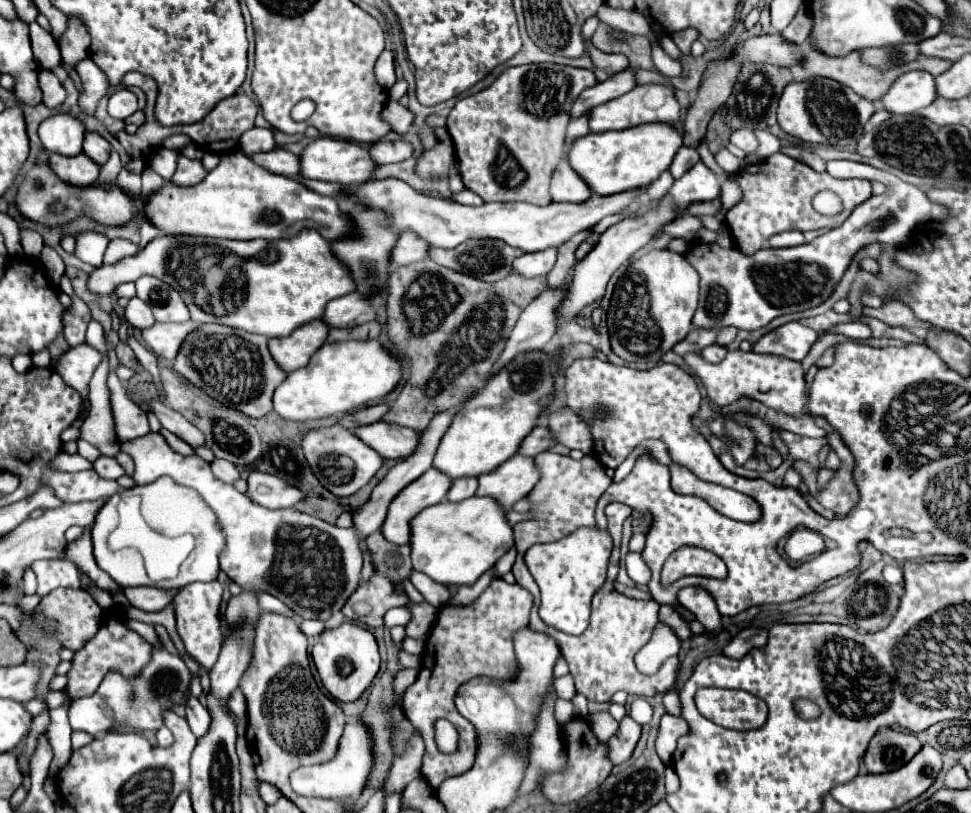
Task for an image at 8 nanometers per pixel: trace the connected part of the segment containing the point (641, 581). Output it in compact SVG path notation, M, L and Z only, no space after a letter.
M629 552L627 554L627 574L631 580L635 580L635 584L639 586L645 586L651 578L651 570L647 568L647 564L643 562L641 554L633 554Z

